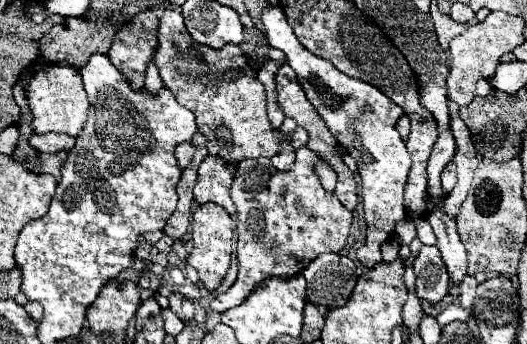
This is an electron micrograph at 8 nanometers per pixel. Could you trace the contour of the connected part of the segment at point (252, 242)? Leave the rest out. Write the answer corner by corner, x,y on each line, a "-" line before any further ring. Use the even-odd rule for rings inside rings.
303,146
297,150
297,162
289,172
277,172
269,158
241,160
235,166
231,200
237,208
239,276
225,294
211,300
209,310
227,312
243,304
265,280
291,278
319,254
341,252
345,248
353,216
333,194
321,188
313,172
317,160
321,158

